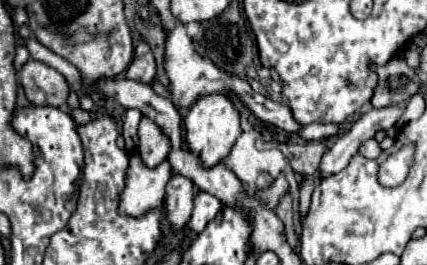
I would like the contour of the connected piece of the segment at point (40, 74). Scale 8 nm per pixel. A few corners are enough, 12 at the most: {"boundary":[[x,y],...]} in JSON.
{"boundary":[[29,60],[19,70],[31,104],[65,108],[69,84],[55,68]]}

